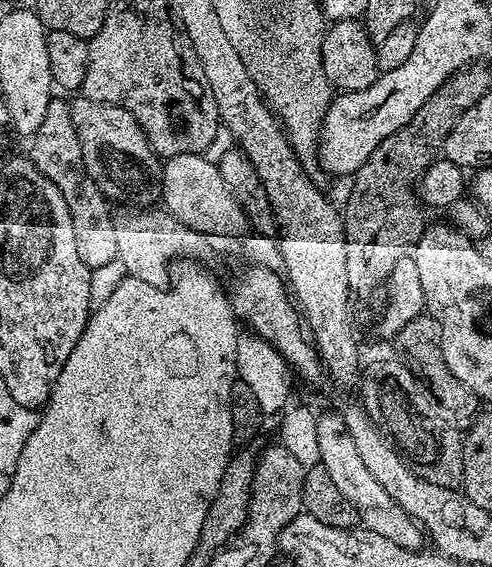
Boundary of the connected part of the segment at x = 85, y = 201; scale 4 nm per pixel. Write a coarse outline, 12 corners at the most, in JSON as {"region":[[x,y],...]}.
{"region":[[51,98],[28,159],[70,211],[87,266],[118,259],[111,201],[69,103]]}

